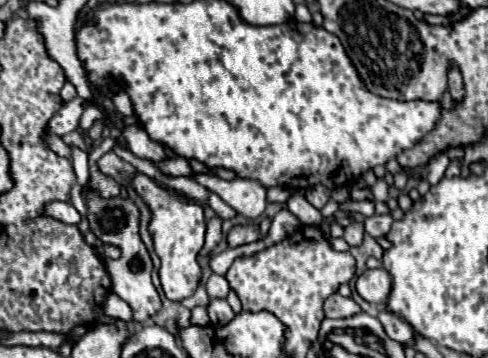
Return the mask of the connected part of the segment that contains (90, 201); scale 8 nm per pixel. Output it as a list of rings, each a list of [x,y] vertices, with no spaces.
[[[89,189],[87,195],[83,195],[85,201],[85,219],[89,221],[89,229],[91,233],[103,243],[103,245],[113,245],[117,249],[121,249],[121,257],[119,259],[105,259],[105,267],[111,275],[113,287],[111,291],[117,293],[123,301],[127,301],[133,307],[133,315],[139,323],[143,323],[145,319],[149,319],[153,313],[157,313],[161,309],[161,299],[159,293],[151,281],[151,271],[153,271],[153,263],[151,257],[145,249],[145,243],[141,241],[139,235],[139,209],[137,205],[129,199],[129,197],[101,197],[97,191]]]

